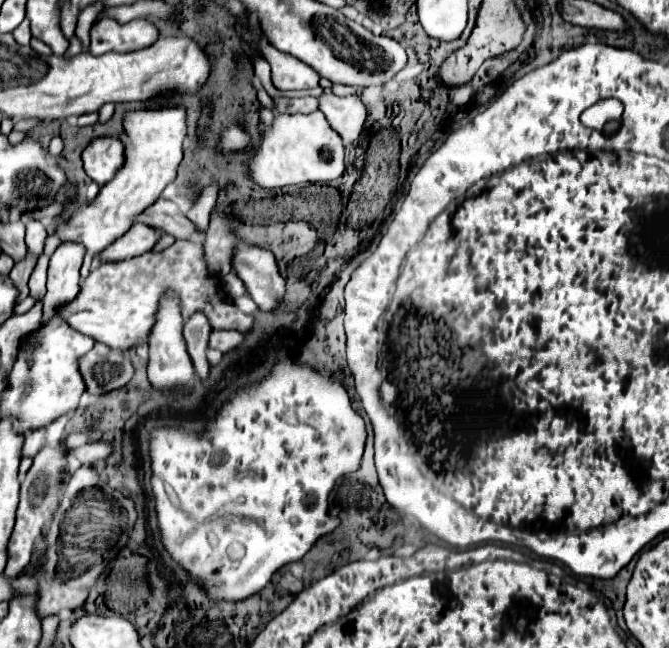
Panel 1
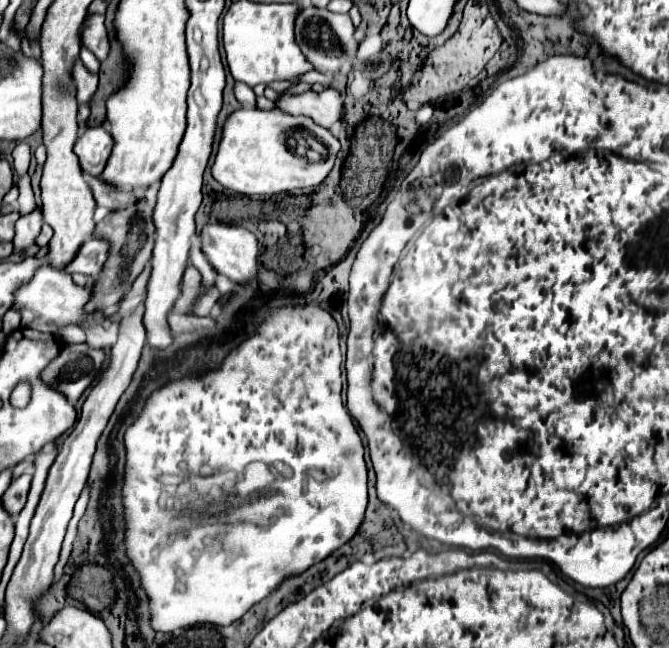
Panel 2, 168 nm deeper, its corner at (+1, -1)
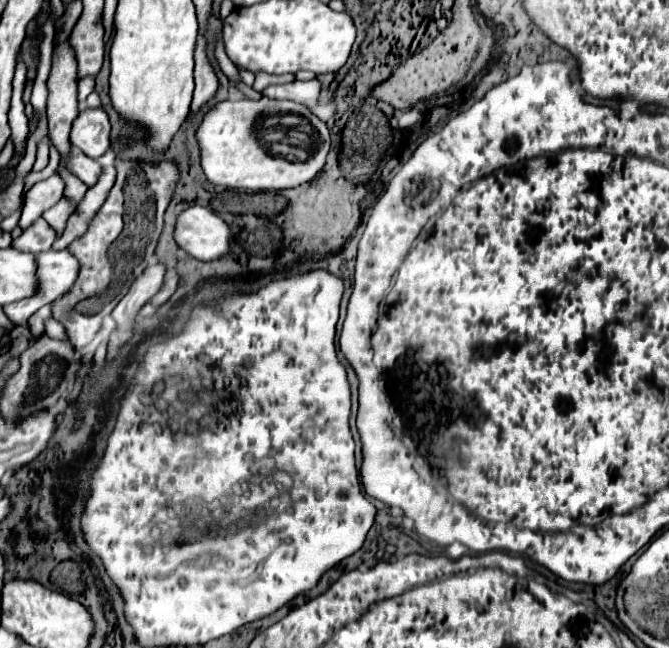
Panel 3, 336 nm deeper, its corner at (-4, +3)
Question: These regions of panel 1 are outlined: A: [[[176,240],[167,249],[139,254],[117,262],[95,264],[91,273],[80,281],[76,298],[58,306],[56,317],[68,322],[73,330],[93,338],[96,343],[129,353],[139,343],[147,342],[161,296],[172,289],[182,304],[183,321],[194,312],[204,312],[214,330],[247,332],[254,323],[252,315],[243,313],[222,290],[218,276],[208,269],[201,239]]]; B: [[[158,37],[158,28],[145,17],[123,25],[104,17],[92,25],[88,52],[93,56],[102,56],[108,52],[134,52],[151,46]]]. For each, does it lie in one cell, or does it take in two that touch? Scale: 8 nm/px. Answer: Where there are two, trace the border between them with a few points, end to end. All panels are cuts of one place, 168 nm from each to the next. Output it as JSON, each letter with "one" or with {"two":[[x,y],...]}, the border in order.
{"A":"one","B":"one"}

